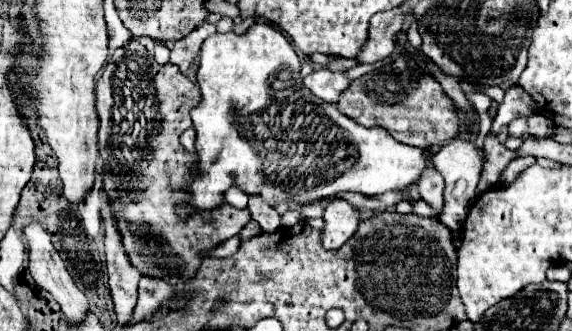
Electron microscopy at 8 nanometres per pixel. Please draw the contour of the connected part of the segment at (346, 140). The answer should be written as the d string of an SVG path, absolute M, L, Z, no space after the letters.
M256 23L250 27L250 31L246 31L244 35L236 37L234 33L216 33L212 37L208 37L202 47L200 47L200 63L198 63L198 73L196 73L196 83L202 91L202 99L200 103L190 111L190 117L192 117L192 127L196 129L196 161L194 161L194 167L190 167L190 175L192 175L192 183L188 183L186 187L182 187L184 193L188 193L190 197L176 203L176 213L178 217L182 219L188 219L190 215L194 215L196 211L212 211L216 207L222 207L226 203L224 199L224 193L232 187L232 185L238 185L246 195L262 195L262 199L270 205L270 207L276 207L276 203L280 201L286 201L286 203L310 203L310 201L318 201L322 197L340 197L342 193L346 191L352 191L352 193L362 193L362 195L368 195L368 197L374 197L374 195L380 195L380 193L386 193L386 191L392 191L392 189L402 189L410 183L416 183L418 177L422 175L422 169L426 167L426 163L434 163L434 167L438 169L438 173L444 177L446 181L446 189L444 189L444 197L446 197L446 209L442 209L442 215L440 215L440 221L452 229L452 231L458 231L462 227L462 221L466 221L466 213L470 211L470 205L474 205L474 199L476 199L476 185L480 181L480 171L482 171L482 163L484 163L484 153L480 149L476 149L474 141L466 141L466 139L454 139L450 141L448 145L444 145L436 155L430 153L430 157L426 157L426 153L418 147L410 147L410 145L402 145L398 141L394 141L394 137L390 137L390 133L386 133L386 129L380 129L380 127L362 127L358 125L356 121L350 121L350 117L346 117L344 113L338 111L336 105L330 105L318 97L314 97L302 83L302 75L300 75L300 67L302 67L302 61L298 57L298 53L294 51L294 47L288 43L288 39L272 25L266 25L266 23Z

